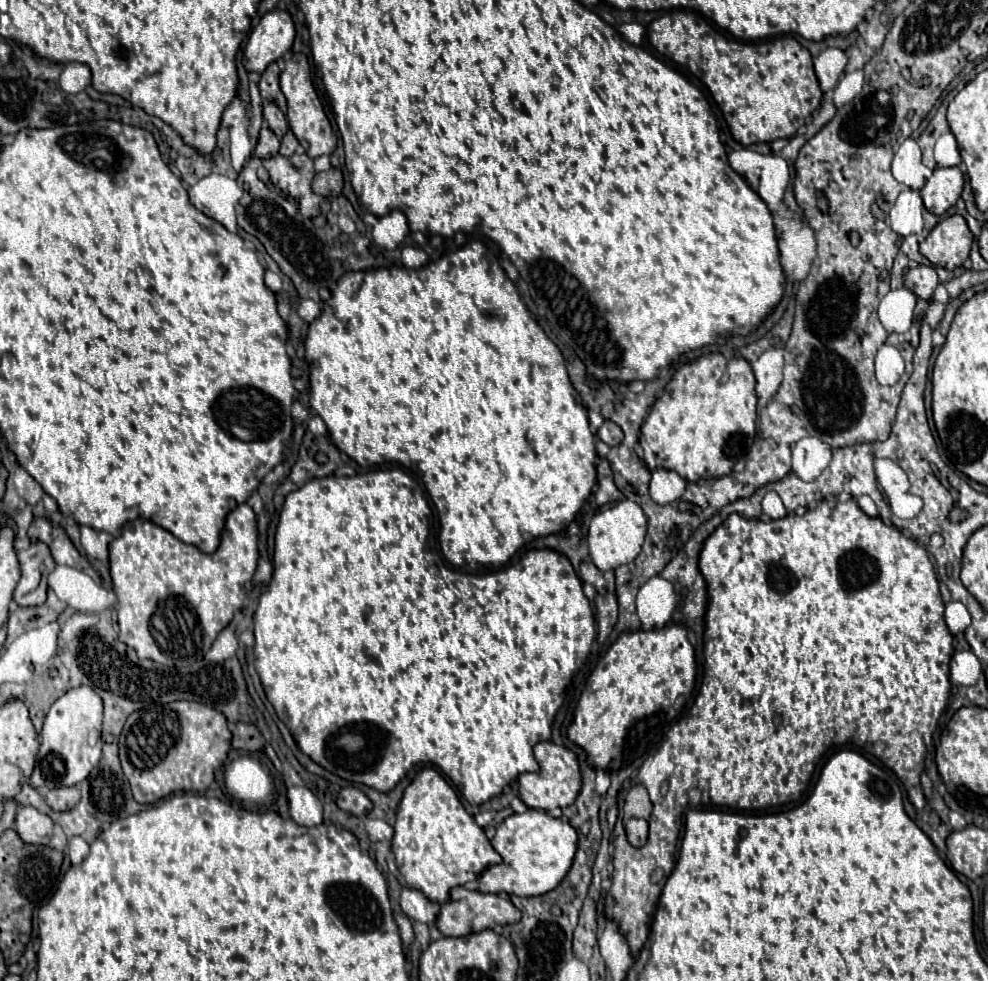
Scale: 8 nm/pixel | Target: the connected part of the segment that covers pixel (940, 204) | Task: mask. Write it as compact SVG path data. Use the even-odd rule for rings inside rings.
M934 168L932 178L920 190L924 206L928 208L928 212L936 216L944 214L960 198L962 186L964 186L964 176L960 168Z

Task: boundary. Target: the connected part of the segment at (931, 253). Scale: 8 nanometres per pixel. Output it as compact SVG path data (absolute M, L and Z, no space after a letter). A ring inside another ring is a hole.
M950 216L940 220L934 230L920 242L920 254L934 266L954 270L970 256L972 232L962 216Z

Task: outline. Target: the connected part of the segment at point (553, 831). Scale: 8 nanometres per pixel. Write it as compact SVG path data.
M526 810L524 814L508 816L498 828L492 838L492 846L500 852L502 862L496 866L486 868L478 878L480 892L506 892L516 896L540 896L566 876L574 852L576 852L576 832L574 828L562 818L550 818L542 810Z

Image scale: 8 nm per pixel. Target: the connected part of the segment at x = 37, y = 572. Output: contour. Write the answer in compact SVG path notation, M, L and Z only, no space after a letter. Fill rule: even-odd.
M36 542L28 550L18 552L18 562L20 562L22 578L14 590L14 602L18 606L42 604L40 592L36 594L38 598L34 598L34 590L40 586L42 578L54 568L52 558L50 558L50 550L46 548L46 544Z

